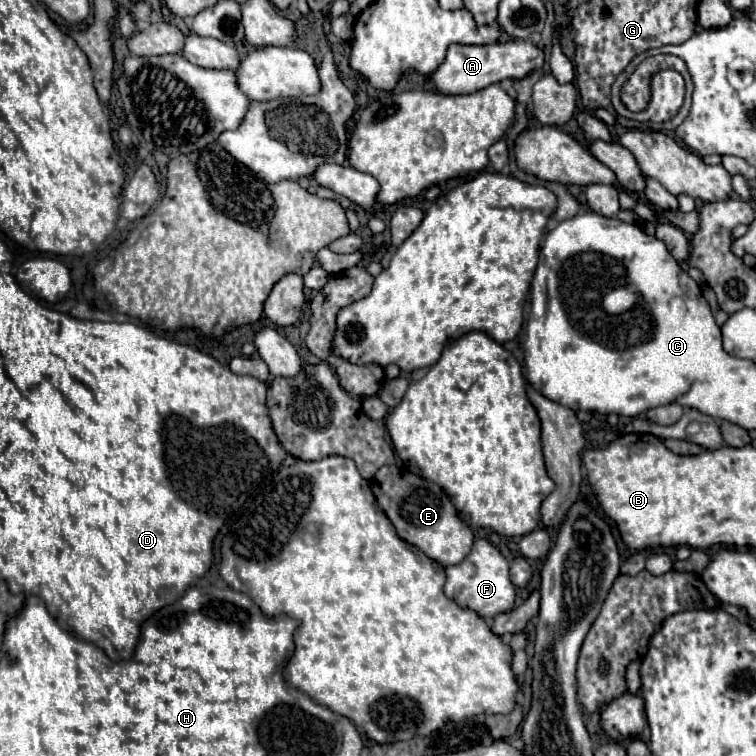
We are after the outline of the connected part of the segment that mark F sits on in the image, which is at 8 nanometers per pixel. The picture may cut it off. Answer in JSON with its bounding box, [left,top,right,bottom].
[444,539,516,619]

